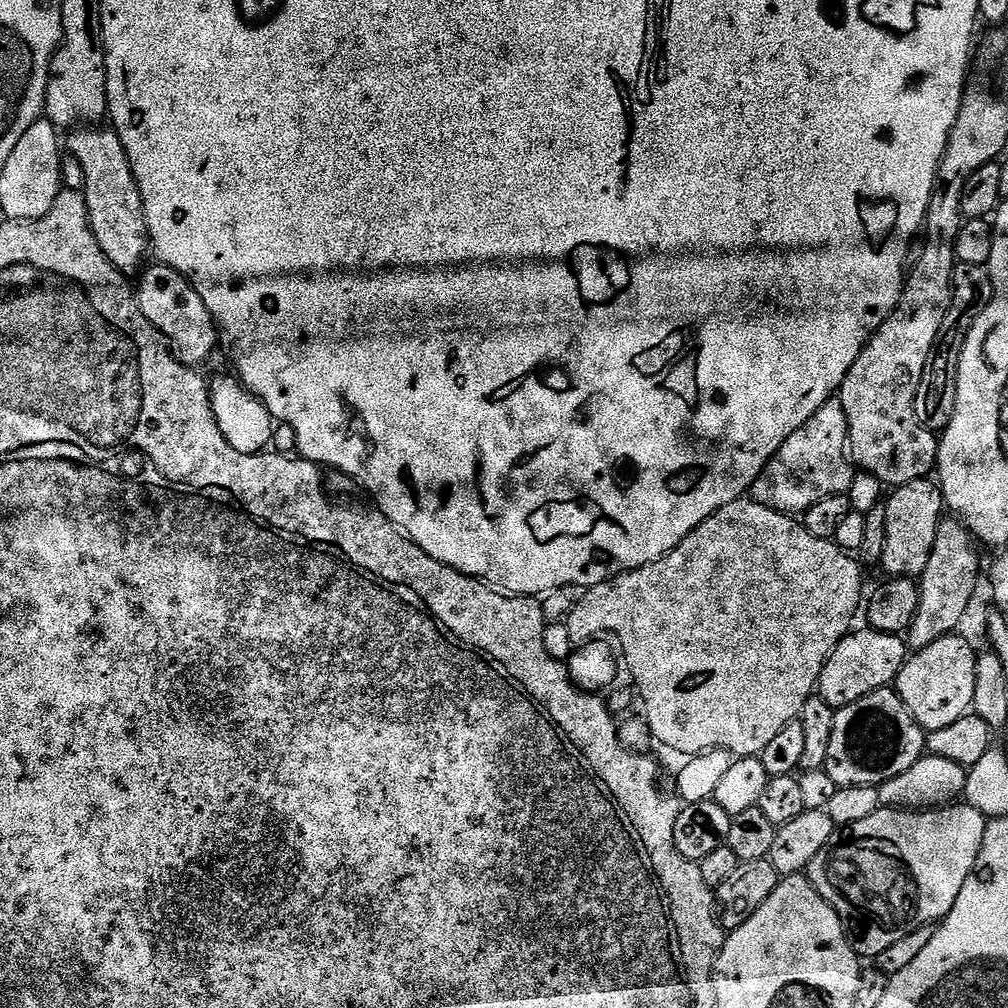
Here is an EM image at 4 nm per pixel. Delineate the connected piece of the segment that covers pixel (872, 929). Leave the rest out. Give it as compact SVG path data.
M953 802L931 810L905 810L881 806L862 822L845 824L822 846L818 858L810 862L807 877L822 898L840 916L852 948L861 958L875 958L882 950L890 950L894 942L914 934L914 930L935 925L950 914L966 878L978 862L989 817L983 816L966 802Z

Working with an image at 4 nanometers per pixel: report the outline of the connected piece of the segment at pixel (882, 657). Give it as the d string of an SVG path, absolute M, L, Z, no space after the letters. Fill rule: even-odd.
M875 630L856 631L849 631L842 642L838 642L820 675L818 695L835 709L850 706L850 702L858 702L858 698L866 698L866 694L874 690L889 687L910 655L903 635Z

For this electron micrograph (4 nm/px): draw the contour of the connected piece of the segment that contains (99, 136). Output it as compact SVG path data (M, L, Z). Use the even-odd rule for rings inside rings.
M80 126L72 134L68 140L67 151L74 158L78 158L78 163L82 165L84 175L82 191L94 238L98 238L102 254L110 258L110 262L118 271L129 278L135 277L145 267L144 255L149 255L150 241L142 206L142 194L138 190L130 158L126 158L126 150L118 134L112 131L111 127Z

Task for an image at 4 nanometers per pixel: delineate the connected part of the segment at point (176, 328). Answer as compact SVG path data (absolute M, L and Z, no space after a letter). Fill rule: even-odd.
M156 262L153 265L153 268L148 266L143 269L139 277L140 288L138 284L134 299L144 317L164 335L181 362L189 366L200 366L203 360L211 358L216 348L216 336L218 340L218 329L212 321L210 310L206 310L206 302L198 298L198 290L194 290L194 286L190 286L182 274L167 264Z

